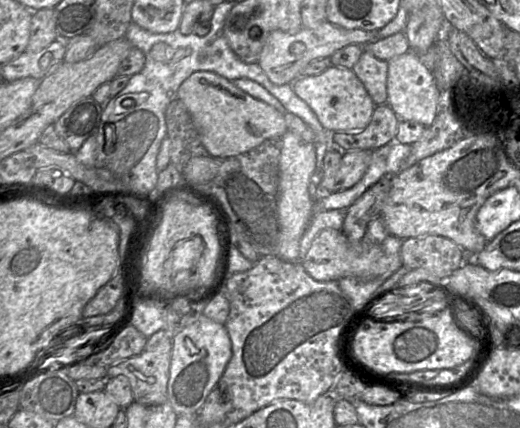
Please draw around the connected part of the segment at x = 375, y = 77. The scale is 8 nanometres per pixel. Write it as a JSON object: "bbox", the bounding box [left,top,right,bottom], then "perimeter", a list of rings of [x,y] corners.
{"bbox":[352,50,388,105],"perimeter":[[[363,50],[352,68],[375,105],[387,104],[388,61],[380,60]]]}

